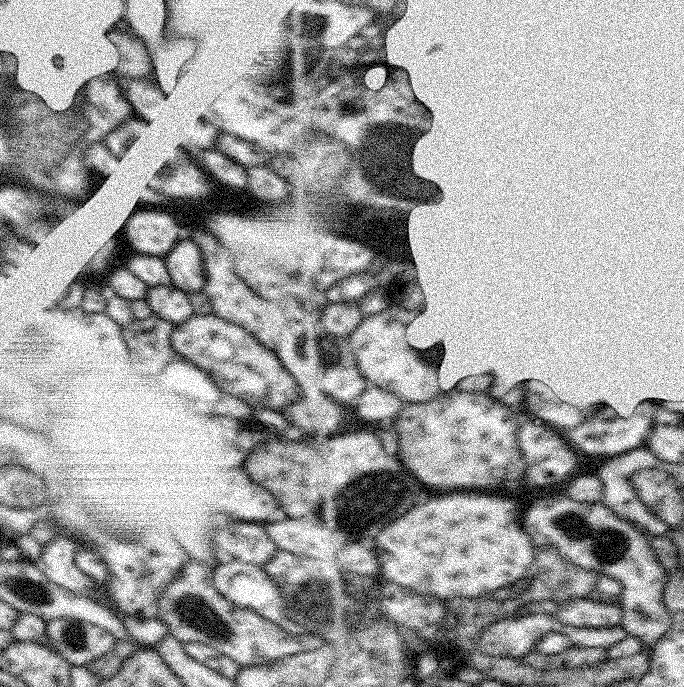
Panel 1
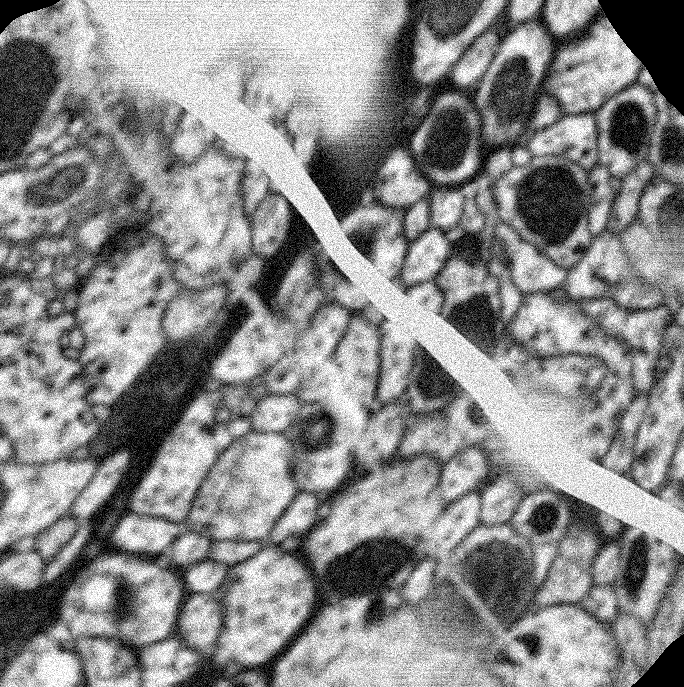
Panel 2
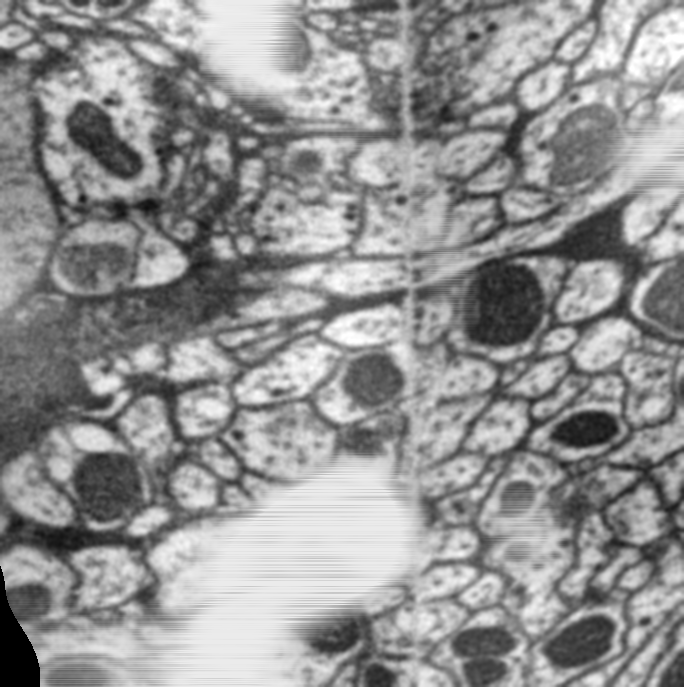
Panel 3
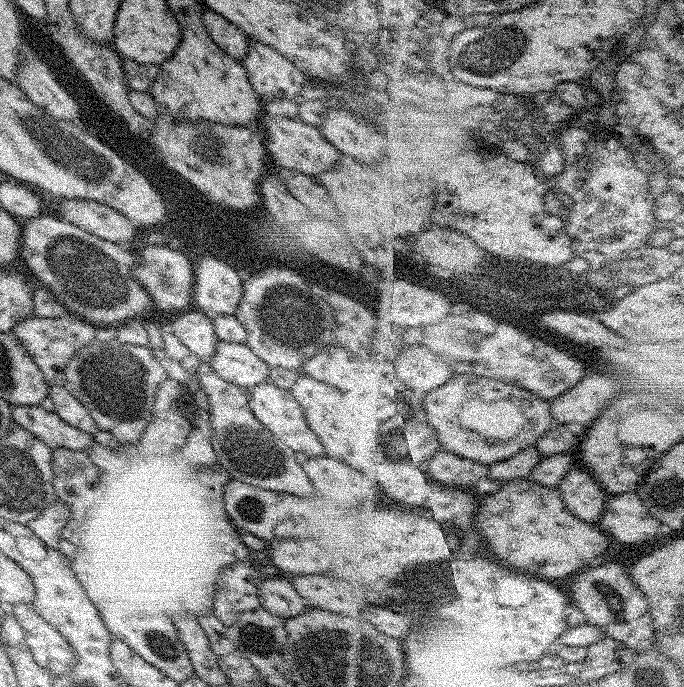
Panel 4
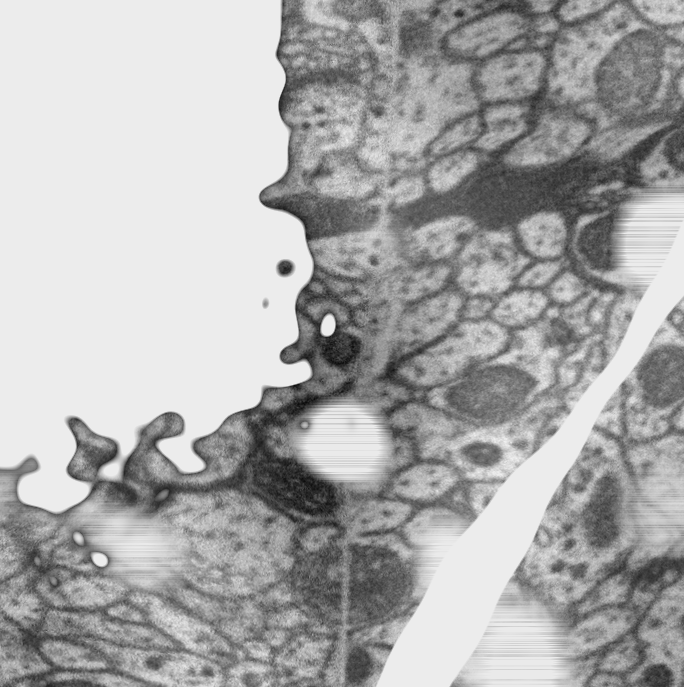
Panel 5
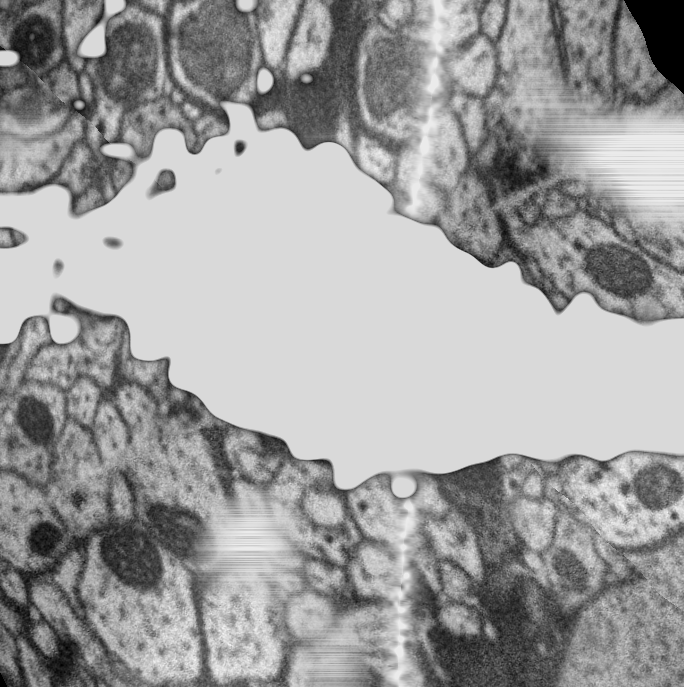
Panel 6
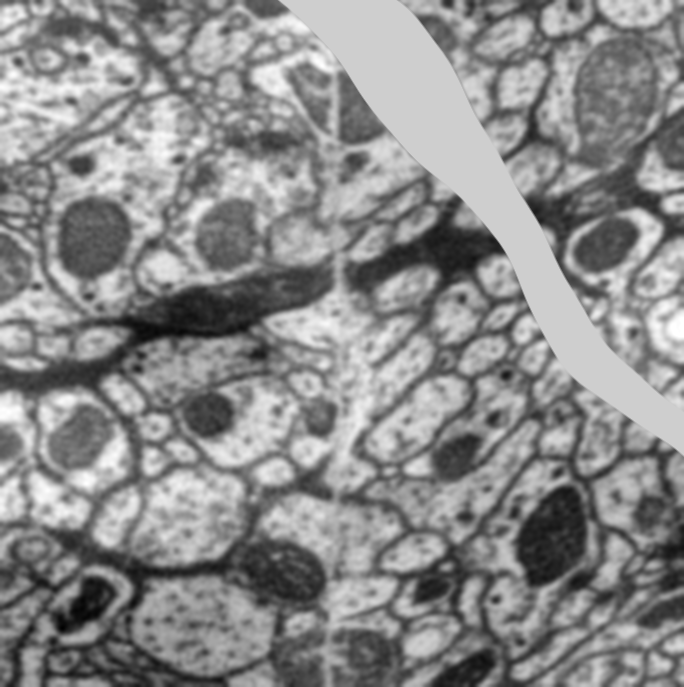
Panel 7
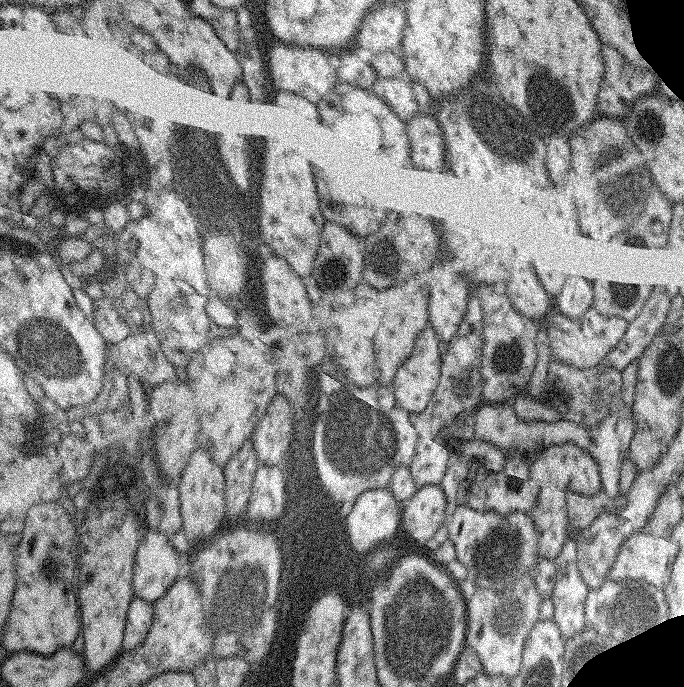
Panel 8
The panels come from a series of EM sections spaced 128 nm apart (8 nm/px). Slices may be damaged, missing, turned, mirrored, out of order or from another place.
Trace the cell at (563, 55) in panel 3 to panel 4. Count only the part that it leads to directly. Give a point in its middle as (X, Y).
(228, 37)

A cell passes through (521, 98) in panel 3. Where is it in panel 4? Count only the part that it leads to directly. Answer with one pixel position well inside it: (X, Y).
(272, 75)

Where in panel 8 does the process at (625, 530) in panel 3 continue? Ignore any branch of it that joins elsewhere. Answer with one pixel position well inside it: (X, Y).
(557, 469)

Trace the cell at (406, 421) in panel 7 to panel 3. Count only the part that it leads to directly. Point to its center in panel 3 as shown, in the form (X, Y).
(501, 427)

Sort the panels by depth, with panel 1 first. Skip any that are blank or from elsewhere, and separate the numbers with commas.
1, 7, 5, 2, 4, 8, 6, 3

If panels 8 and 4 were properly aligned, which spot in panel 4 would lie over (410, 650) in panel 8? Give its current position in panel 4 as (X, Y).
(74, 262)

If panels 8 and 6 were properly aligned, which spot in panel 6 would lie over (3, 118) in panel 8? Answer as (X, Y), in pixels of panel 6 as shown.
(634, 487)

